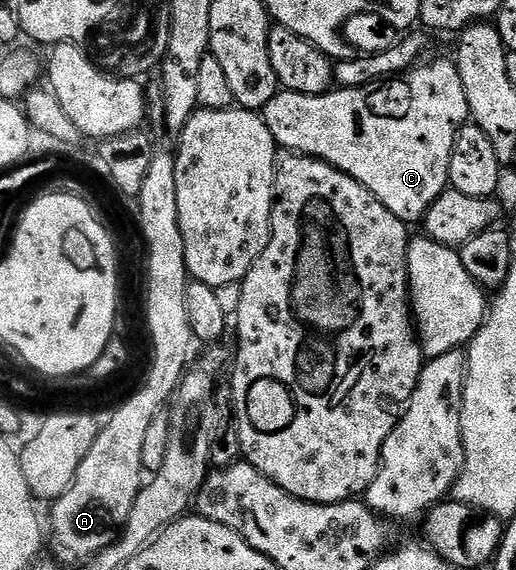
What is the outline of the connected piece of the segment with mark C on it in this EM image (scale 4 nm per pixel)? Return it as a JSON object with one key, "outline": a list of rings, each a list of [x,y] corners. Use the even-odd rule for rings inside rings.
{"outline":[[[449,59],[433,60],[430,64],[424,64],[414,66],[404,74],[398,75],[388,82],[378,83],[376,86],[366,86],[364,88],[338,87],[336,90],[326,92],[324,96],[304,96],[298,92],[278,91],[277,96],[271,98],[271,102],[267,102],[267,106],[263,110],[267,130],[271,130],[278,149],[289,154],[310,156],[312,160],[322,160],[325,164],[330,164],[332,168],[339,169],[343,174],[347,174],[352,180],[363,185],[391,214],[395,214],[406,222],[420,221],[426,210],[449,188],[449,167],[451,166],[451,154],[455,146],[457,131],[470,119],[467,94],[463,94],[463,78],[459,78],[456,63]]]}

